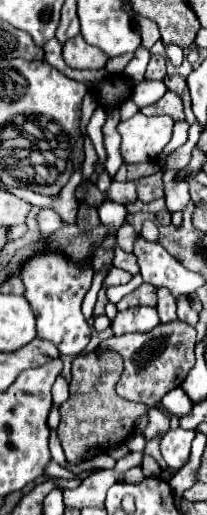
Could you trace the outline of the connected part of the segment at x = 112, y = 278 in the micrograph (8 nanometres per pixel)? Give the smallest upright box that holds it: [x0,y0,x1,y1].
[105,268,131,286]

